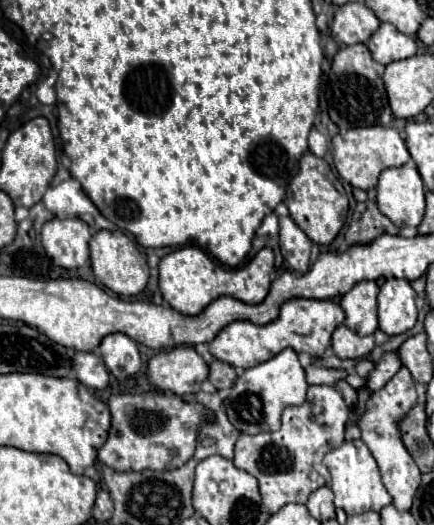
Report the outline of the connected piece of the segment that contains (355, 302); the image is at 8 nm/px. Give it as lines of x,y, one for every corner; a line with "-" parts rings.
359,281
339,301
345,311
345,325
357,335
373,335
379,327
377,293
379,285
375,281

